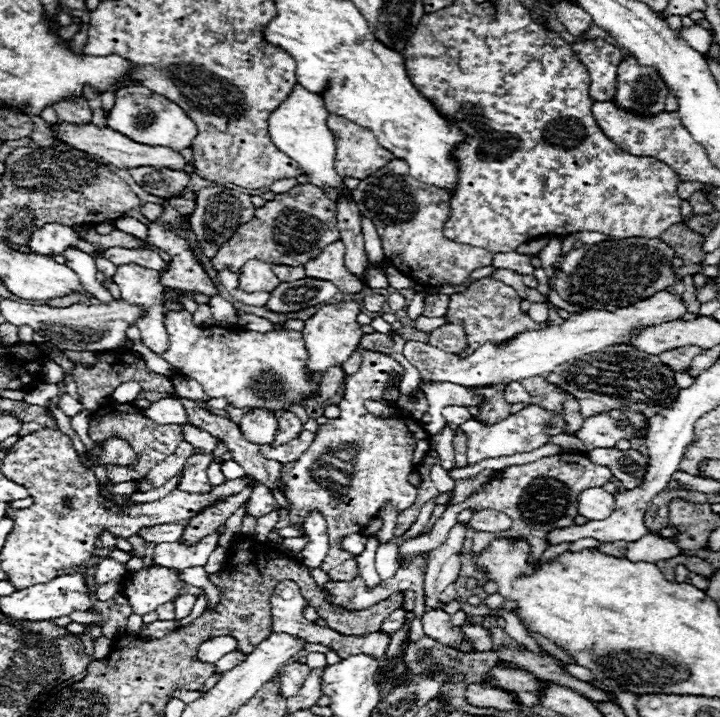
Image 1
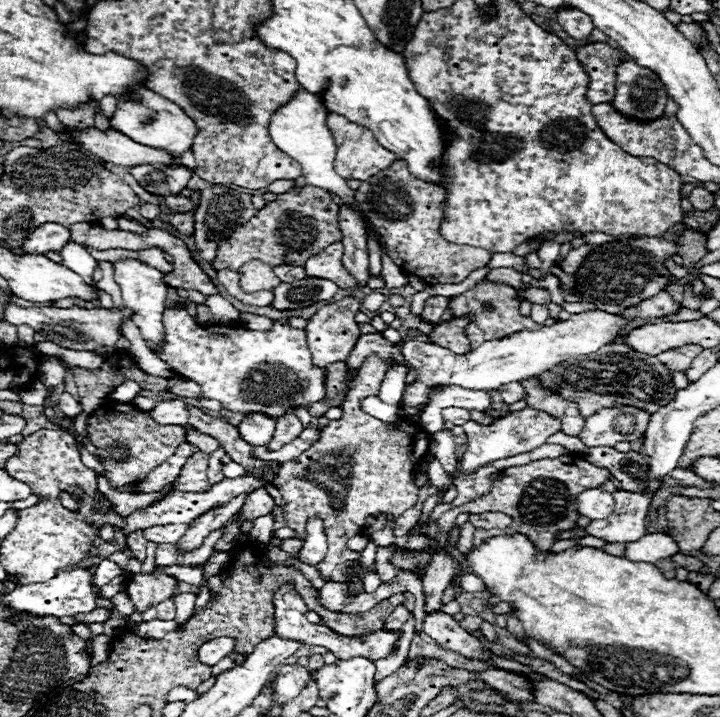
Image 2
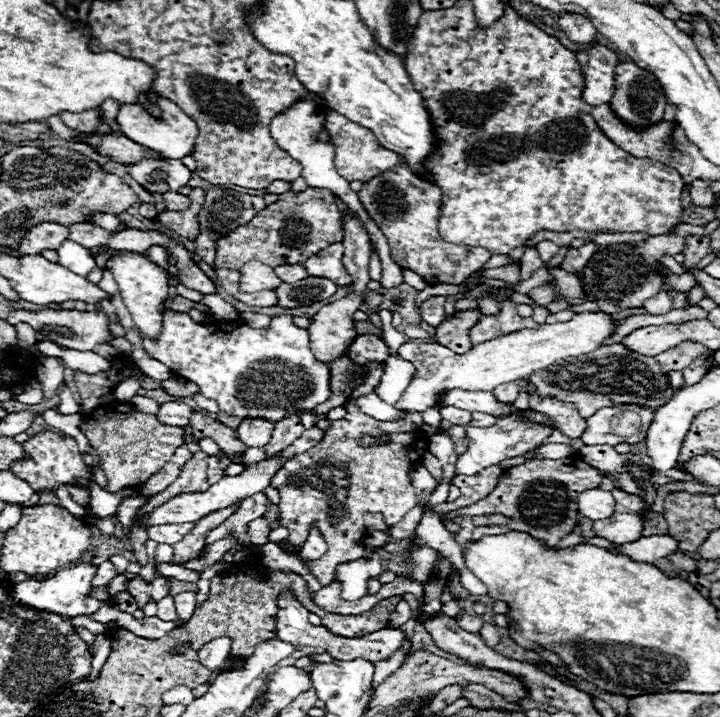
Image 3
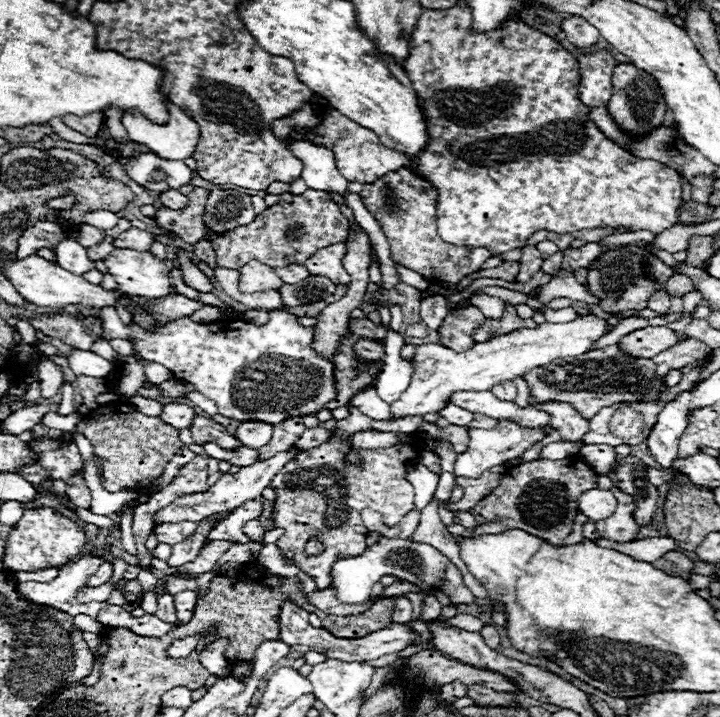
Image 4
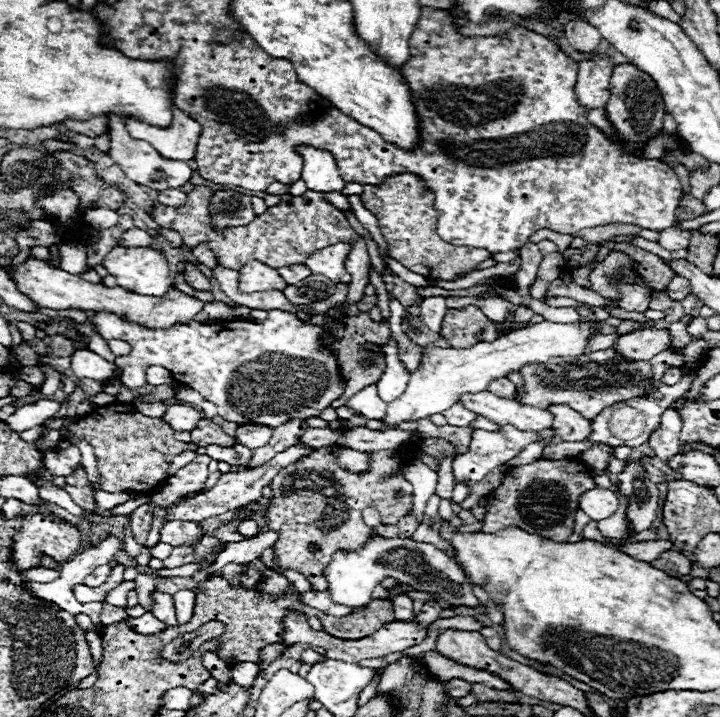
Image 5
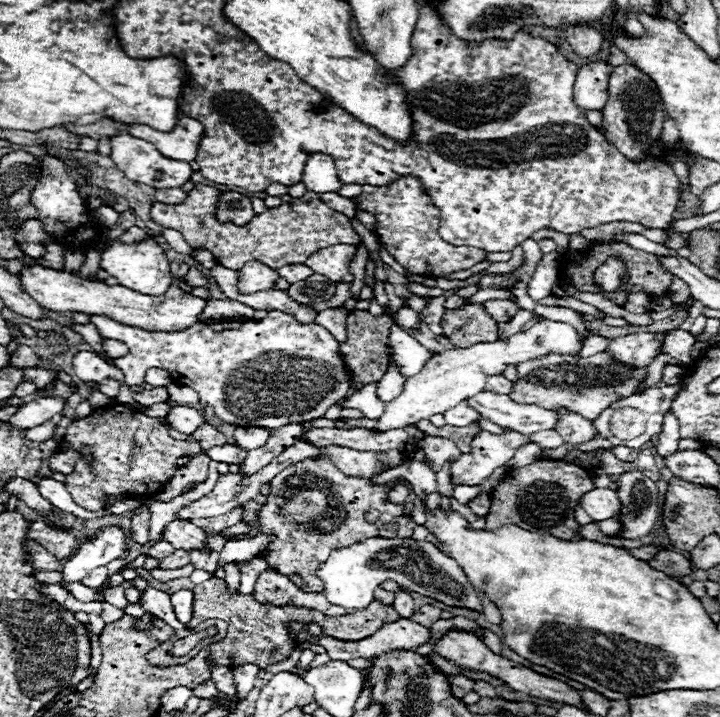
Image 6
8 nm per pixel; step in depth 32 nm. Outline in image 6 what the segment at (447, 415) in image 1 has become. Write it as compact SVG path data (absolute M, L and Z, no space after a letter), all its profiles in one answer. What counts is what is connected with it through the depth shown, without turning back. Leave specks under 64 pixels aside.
M464 400L458 406L454 406L452 410L444 412L444 418L446 418L446 424L462 428L462 426L468 426L470 422L478 420L480 414L476 414L476 410L472 410L472 406L468 406L468 402Z

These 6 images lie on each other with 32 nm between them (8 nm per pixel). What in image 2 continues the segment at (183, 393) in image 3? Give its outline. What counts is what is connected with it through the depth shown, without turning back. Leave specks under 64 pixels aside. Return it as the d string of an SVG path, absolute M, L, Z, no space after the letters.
M178 376L168 380L168 390L172 394L176 394L178 398L198 398L198 396L202 396L202 390L200 390L200 386L196 386L196 382L186 380L186 378L178 378Z

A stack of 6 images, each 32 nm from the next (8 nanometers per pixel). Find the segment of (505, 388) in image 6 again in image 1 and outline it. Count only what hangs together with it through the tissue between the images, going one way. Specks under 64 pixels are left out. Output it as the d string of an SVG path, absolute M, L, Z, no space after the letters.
M512 382L504 390L504 400L510 402L510 404L516 404L516 402L530 404L530 394L520 386L520 382Z

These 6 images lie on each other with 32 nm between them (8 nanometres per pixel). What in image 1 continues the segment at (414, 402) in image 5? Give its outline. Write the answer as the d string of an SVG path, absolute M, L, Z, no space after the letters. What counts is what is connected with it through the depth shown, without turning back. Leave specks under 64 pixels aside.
M664 290L644 302L636 302L636 306L620 308L616 312L584 310L580 314L572 314L560 326L546 326L542 330L526 330L518 334L516 338L502 344L488 342L466 358L452 352L444 352L424 342L414 342L414 340L404 344L402 354L420 372L422 380L452 382L464 388L484 388L484 386L496 386L502 382L518 382L530 376L542 376L544 372L552 372L556 366L568 360L580 358L584 354L592 354L614 344L628 344L632 332L642 330L652 324L672 322L680 318L684 312L686 312L686 306L682 304L682 300Z

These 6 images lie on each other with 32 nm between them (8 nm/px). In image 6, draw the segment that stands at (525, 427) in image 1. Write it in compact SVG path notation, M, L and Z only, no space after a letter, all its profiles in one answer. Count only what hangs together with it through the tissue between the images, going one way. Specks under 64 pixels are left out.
M480 432L472 442L472 452L464 454L460 462L454 462L452 472L452 484L454 486L476 486L484 478L488 478L496 468L504 466L516 452L518 446L528 444L528 436L518 432L508 434L490 434Z

